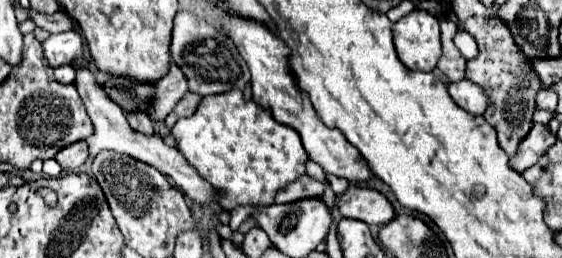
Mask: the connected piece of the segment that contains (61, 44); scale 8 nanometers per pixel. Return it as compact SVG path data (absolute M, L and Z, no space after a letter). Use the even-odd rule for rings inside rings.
M69 30L63 34L51 34L45 42L43 42L43 52L47 56L49 66L57 68L63 64L71 64L71 62L85 62L85 38L81 32L77 30Z

